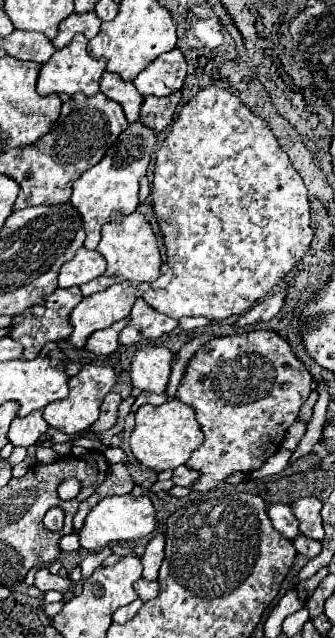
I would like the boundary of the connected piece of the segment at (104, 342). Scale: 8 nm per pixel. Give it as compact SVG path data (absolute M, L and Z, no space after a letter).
M128 317L126 319L120 319L116 321L114 325L110 325L108 329L100 329L96 333L92 333L86 341L86 351L92 351L96 355L110 355L116 351L118 347L118 335L120 331L128 325Z

